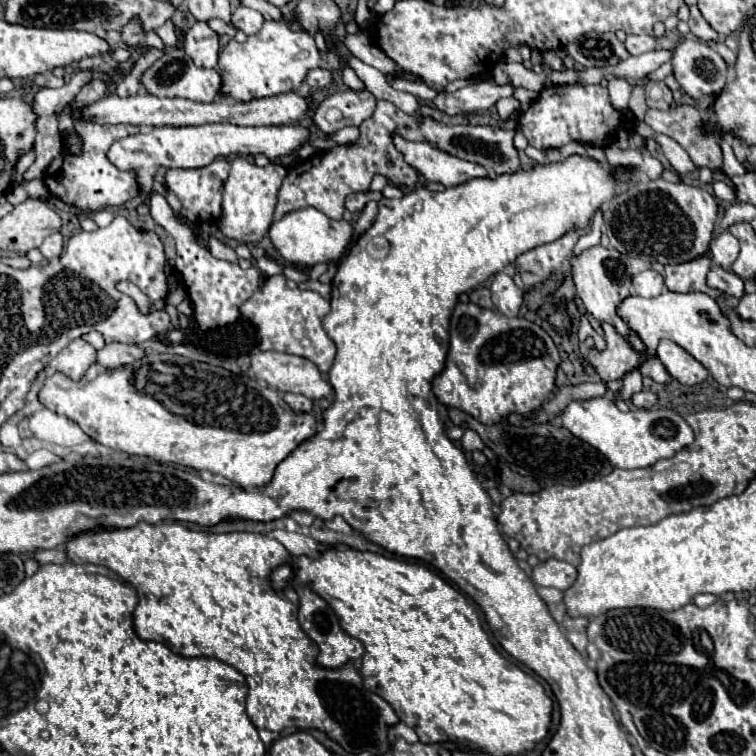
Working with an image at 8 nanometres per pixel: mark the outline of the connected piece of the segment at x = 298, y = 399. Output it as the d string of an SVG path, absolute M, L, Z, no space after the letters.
M284 394L284 402L294 410L294 412L310 412L312 410L312 400L300 394Z

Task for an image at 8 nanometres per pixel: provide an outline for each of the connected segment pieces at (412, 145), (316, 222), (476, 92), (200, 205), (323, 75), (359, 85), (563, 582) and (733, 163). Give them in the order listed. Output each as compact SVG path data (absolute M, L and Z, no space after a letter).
M394 136L394 144L404 154L406 162L414 166L426 180L440 182L446 188L460 186L472 178L488 176L488 172L482 166L450 156L430 146L428 142L406 142L400 136Z
M302 208L288 212L282 220L274 222L270 226L270 240L290 264L314 266L320 262L338 262L352 240L352 224L346 220L332 220L316 208Z
M494 80L476 82L472 86L464 86L452 94L440 92L434 98L434 106L444 110L446 114L466 114L466 112L488 112L500 98L514 96L512 84L496 84Z
M216 158L212 164L196 170L168 170L166 172L166 186L178 196L182 202L182 214L190 222L216 222L222 210L222 190L228 178L230 164L224 158Z
M316 68L308 72L306 84L312 88L328 88L332 84L332 72L324 70L324 68Z
M344 66L344 68L342 68L342 78L344 78L344 84L346 84L348 88L352 88L354 92L366 90L364 82L358 78L358 74L356 74L356 72L354 72L350 66Z
M550 558L544 564L538 564L532 570L532 576L538 586L552 586L558 590L568 590L568 586L572 586L572 582L576 580L576 568L568 562Z
M726 134L718 136L718 142L723 154L723 170L729 177L742 175L746 171L746 167L734 156L732 146L730 145L732 141L732 136L727 137Z

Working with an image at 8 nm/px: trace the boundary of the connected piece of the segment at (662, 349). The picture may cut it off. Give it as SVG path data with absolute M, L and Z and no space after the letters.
M660 340L656 354L668 374L684 386L696 386L708 376L708 370L696 358L692 358L684 348L670 340Z

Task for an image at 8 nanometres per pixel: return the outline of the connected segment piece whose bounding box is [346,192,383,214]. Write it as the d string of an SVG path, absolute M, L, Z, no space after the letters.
M356 192L346 198L346 208L354 214L354 212L360 212L368 200L379 202L382 198L381 192Z

